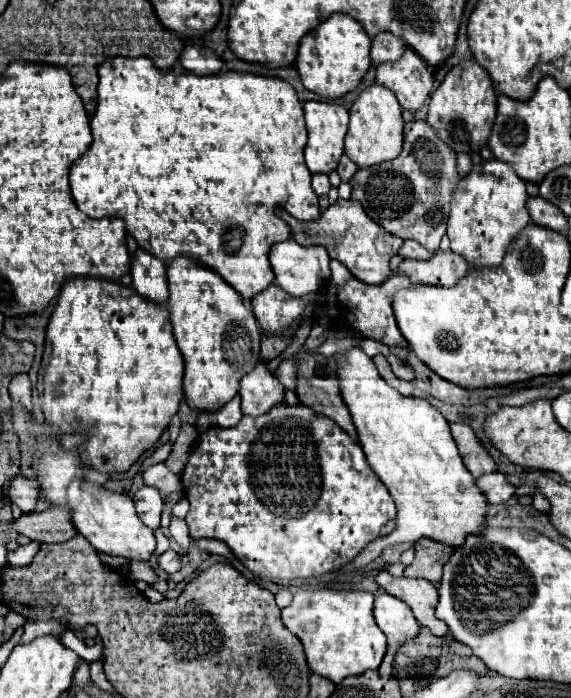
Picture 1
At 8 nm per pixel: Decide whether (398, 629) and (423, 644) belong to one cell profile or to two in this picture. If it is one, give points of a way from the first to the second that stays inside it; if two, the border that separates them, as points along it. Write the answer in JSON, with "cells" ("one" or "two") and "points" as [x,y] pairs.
{"cells":"two","points":[[395,678],[394,661],[398,649],[402,645],[404,645],[406,641],[415,639],[415,636],[418,636],[421,633],[421,627]]}

